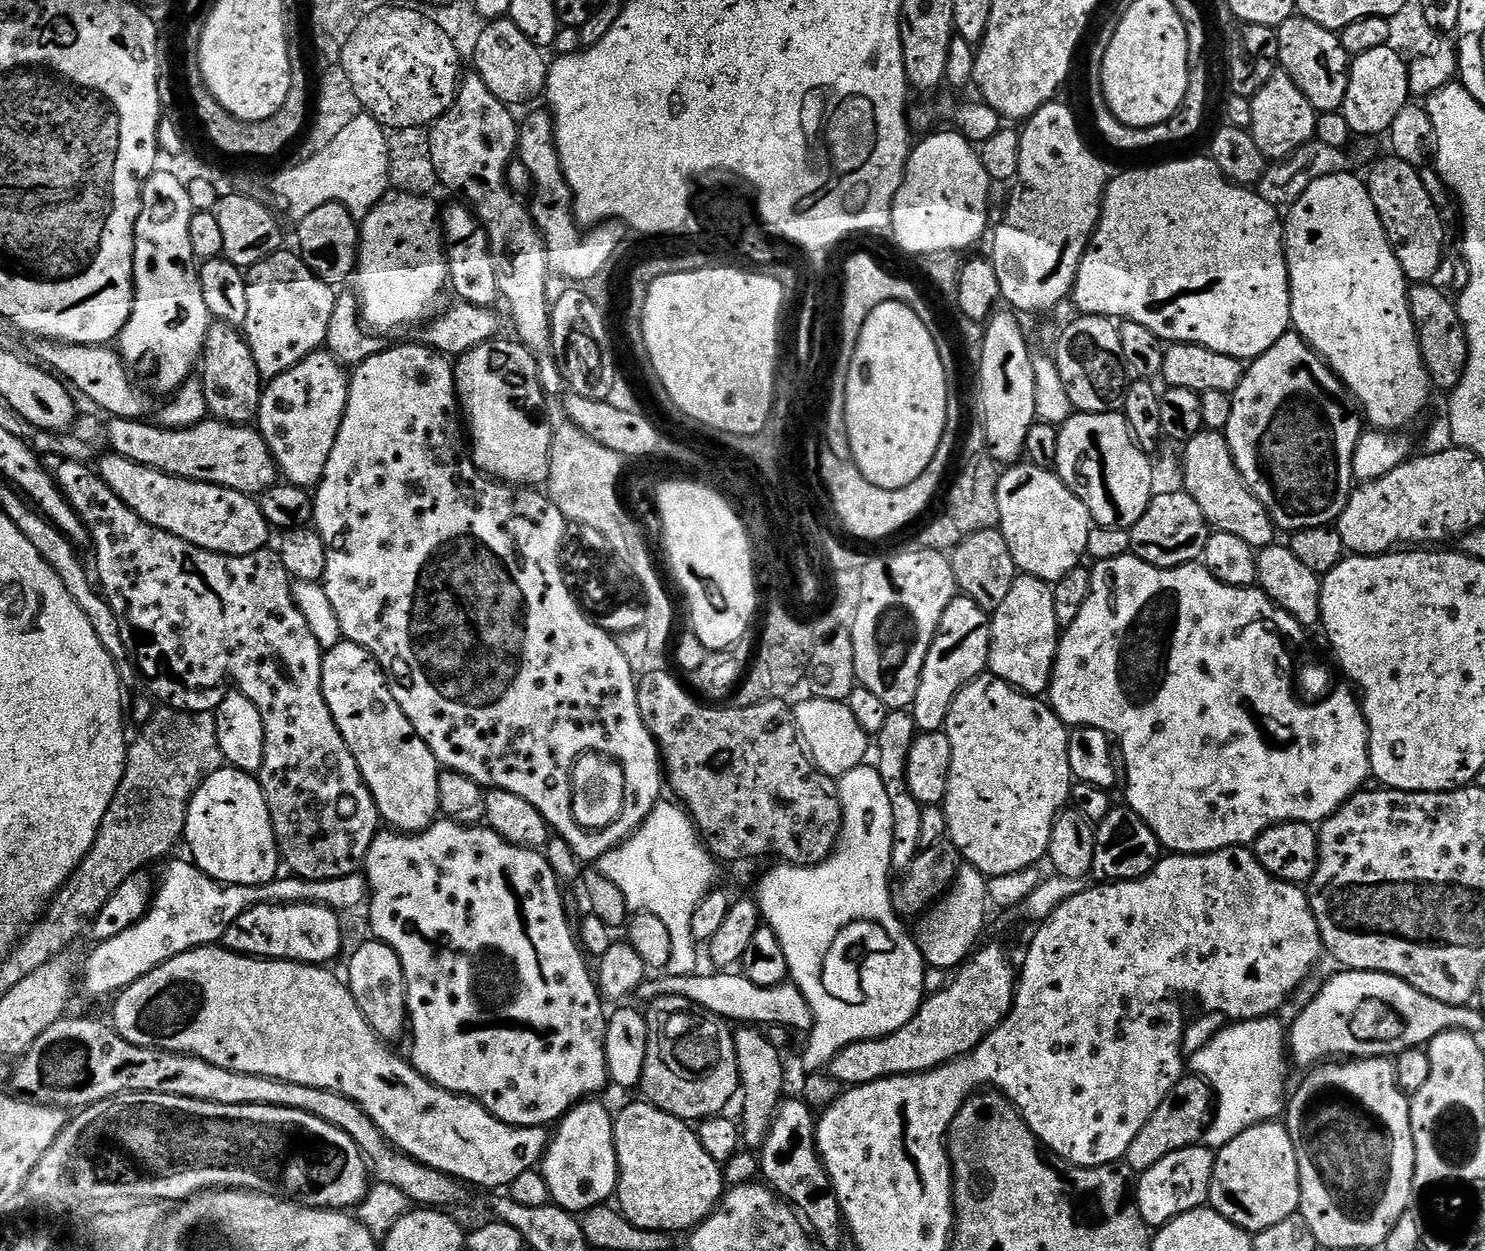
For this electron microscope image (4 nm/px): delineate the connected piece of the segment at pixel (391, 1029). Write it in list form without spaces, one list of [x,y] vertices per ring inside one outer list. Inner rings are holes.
[[[375,938],[369,941],[369,944],[362,945],[353,954],[352,961],[348,964],[346,983],[362,1014],[368,1019],[368,1025],[381,1040],[393,1042],[392,1040],[398,1039],[403,1032],[405,1035],[406,1025],[410,1020],[408,983],[396,951]]]

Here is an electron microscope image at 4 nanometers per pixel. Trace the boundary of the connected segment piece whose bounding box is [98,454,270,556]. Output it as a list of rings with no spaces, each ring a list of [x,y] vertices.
[[[107,454],[100,460],[98,474],[150,526],[166,530],[202,550],[221,552],[224,556],[245,556],[269,547],[270,525],[259,503],[249,493],[183,480],[165,472],[130,462],[130,458]]]

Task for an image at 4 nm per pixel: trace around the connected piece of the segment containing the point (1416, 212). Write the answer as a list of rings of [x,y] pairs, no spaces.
[[[1396,155],[1386,156],[1385,160],[1377,159],[1371,165],[1372,173],[1366,176],[1368,193],[1378,210],[1378,218],[1386,230],[1390,246],[1402,266],[1404,277],[1409,282],[1431,281],[1444,260],[1444,224],[1440,221],[1440,212],[1418,174],[1418,168],[1399,160]]]

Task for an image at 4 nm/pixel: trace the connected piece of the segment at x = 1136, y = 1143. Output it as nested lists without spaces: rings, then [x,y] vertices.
[[[1195,1074],[1182,1076],[1131,1142],[1124,1162],[1132,1168],[1133,1173],[1139,1174],[1160,1162],[1167,1154],[1195,1147],[1205,1135],[1213,1102],[1214,1093],[1205,1078]]]

